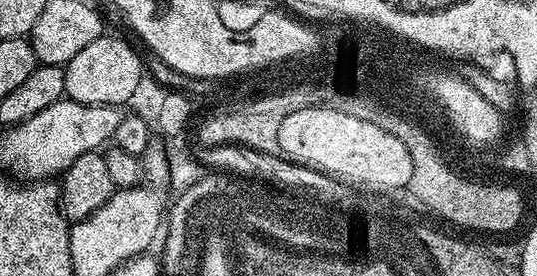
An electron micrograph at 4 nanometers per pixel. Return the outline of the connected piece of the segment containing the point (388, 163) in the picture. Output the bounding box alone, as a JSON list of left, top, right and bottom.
[278,104,413,191]

